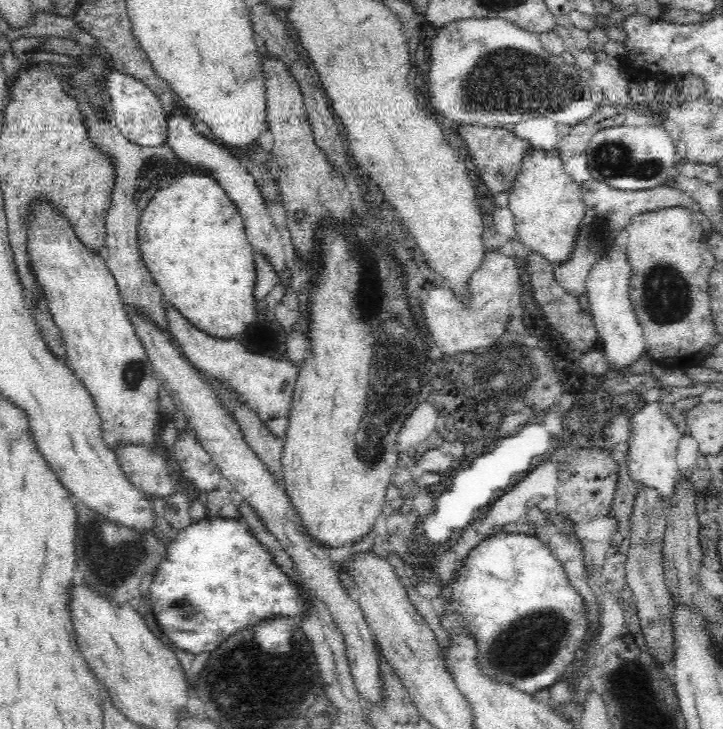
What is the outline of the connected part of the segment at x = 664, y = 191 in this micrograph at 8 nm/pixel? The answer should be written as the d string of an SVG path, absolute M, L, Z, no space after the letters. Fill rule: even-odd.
M594 179L584 182L579 187L581 199L585 206L585 214L580 225L576 247L574 247L574 252L572 252L567 264L560 265L555 269L556 280L576 297L584 296L586 292L585 278L588 276L592 265L609 246L614 244L620 232L627 228L635 214L679 206L700 220L704 217L698 202L695 202L692 197L676 187L658 185L656 188L646 190L625 191L612 188L609 184Z

